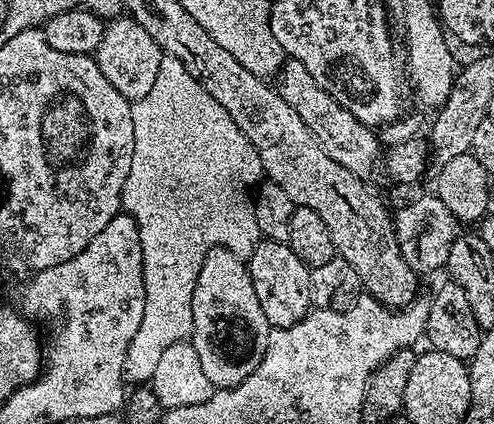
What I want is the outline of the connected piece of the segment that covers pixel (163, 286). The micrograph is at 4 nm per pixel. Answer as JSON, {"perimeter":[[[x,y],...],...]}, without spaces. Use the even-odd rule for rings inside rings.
{"perimeter":[[[163,54],[160,61],[160,69],[153,82],[152,89],[144,97],[132,103],[132,125],[134,126],[134,152],[132,153],[132,169],[128,169],[128,181],[124,181],[122,190],[122,211],[134,218],[140,229],[140,249],[144,261],[144,283],[146,285],[146,300],[144,301],[144,321],[140,321],[140,329],[136,329],[136,337],[132,337],[132,345],[128,345],[128,357],[124,359],[124,376],[131,384],[146,385],[156,373],[156,364],[164,354],[168,345],[189,340],[194,326],[192,325],[192,293],[198,284],[198,274],[204,265],[204,259],[214,247],[223,247],[242,259],[249,260],[254,252],[254,246],[260,242],[258,226],[256,225],[256,213],[252,192],[257,188],[264,172],[260,165],[260,157],[256,149],[244,137],[242,130],[228,117],[228,113],[218,102],[210,96],[192,73],[176,57]]]}

